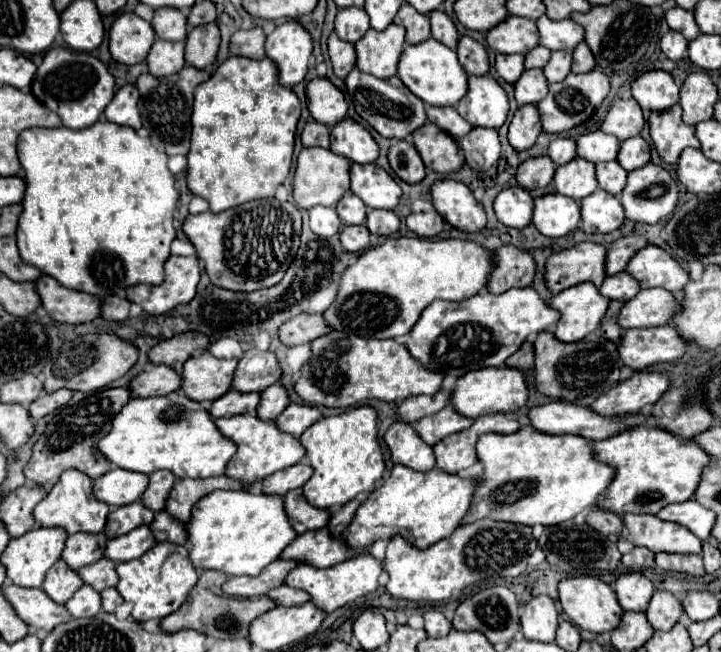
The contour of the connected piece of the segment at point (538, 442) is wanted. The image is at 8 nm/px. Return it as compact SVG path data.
M532 425L510 435L484 433L476 443L476 451L484 463L484 473L462 523L490 517L524 525L558 525L594 505L596 497L614 479L614 467L594 457L590 439L570 433L538 433Z

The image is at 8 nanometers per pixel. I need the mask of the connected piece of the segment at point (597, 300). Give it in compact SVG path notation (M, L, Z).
M578 283L558 293L550 305L562 315L554 335L564 343L574 343L600 327L610 299L602 297L596 285Z

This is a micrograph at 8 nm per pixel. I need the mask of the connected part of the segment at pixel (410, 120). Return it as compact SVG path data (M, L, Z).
M354 67L352 73L344 81L346 81L346 89L354 103L356 113L364 121L368 121L370 127L374 127L382 137L406 139L412 131L416 131L418 127L422 127L426 123L424 103L416 95L412 95L398 77L378 79L378 77L366 75Z

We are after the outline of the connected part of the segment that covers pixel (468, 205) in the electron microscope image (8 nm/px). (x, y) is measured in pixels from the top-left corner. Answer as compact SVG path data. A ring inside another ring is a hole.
M438 179L432 185L434 209L458 231L472 233L486 225L486 213L472 191L454 179Z

